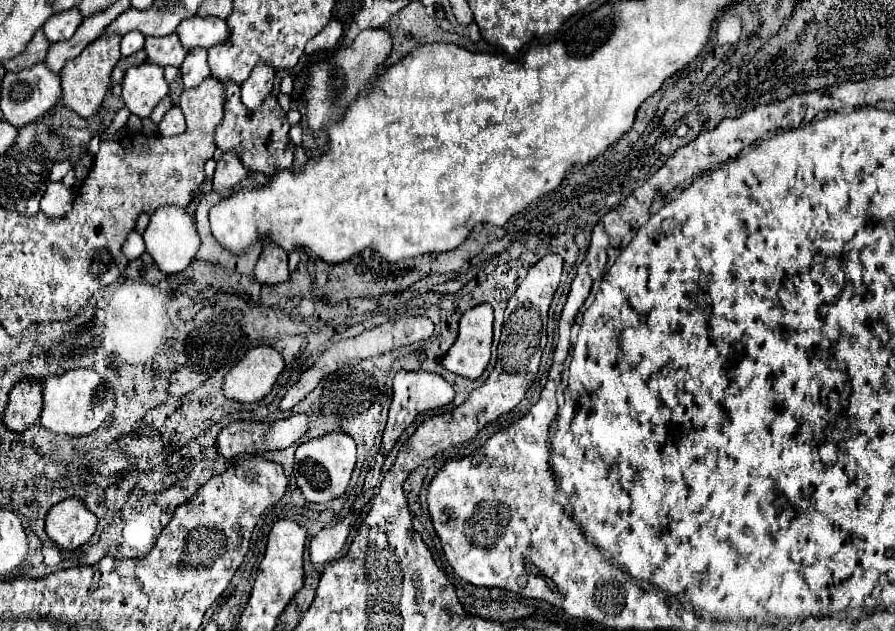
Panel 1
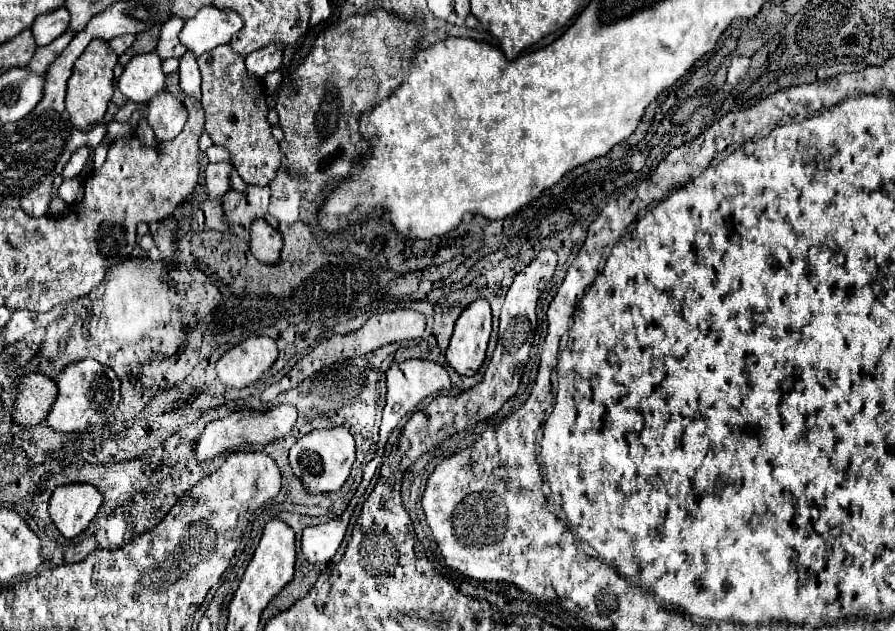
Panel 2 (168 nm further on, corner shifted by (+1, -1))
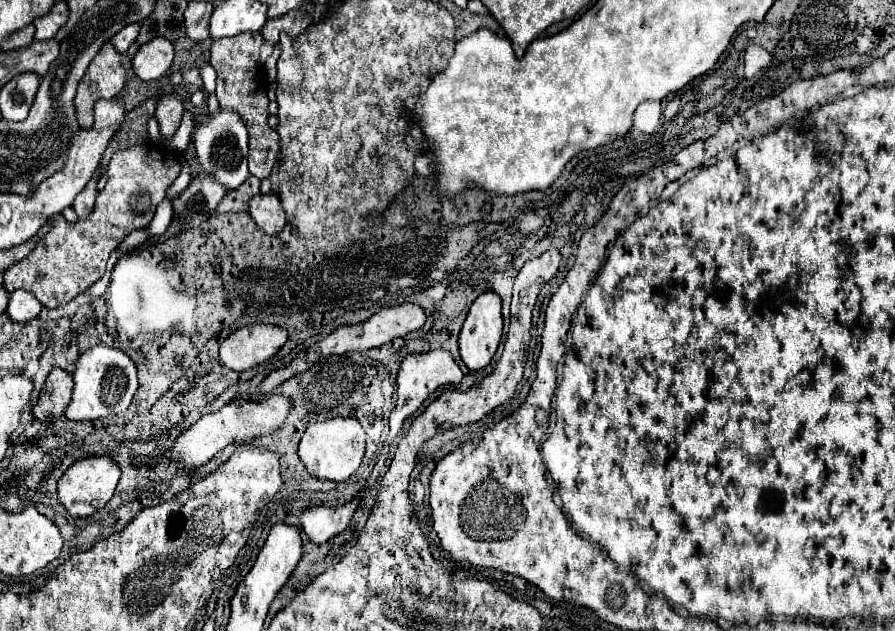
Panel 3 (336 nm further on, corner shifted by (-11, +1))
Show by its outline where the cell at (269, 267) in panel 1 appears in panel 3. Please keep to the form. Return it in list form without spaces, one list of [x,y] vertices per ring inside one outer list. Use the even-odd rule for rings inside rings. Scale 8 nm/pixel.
[[[268,193],[268,195],[254,195],[248,201],[248,213],[250,217],[256,221],[256,225],[266,233],[266,235],[276,235],[282,231],[282,227],[286,225],[286,213],[280,205],[278,195]]]

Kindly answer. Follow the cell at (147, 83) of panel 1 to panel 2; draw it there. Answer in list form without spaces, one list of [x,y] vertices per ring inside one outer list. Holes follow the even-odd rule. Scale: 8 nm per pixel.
[[[144,53],[130,59],[118,81],[122,95],[134,103],[150,103],[154,95],[166,91],[166,75],[156,53]]]

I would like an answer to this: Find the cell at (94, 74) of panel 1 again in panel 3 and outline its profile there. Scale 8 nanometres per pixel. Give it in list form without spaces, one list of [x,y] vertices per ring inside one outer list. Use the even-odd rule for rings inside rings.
[[[110,41],[102,45],[98,55],[92,59],[86,75],[78,83],[74,97],[78,125],[84,129],[92,127],[92,109],[98,99],[114,99],[126,83],[126,71],[120,61],[120,53]]]

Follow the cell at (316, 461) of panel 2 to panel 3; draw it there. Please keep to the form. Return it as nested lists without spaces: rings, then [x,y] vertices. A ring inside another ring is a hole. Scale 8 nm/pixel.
[[[334,417],[320,423],[310,423],[300,439],[298,457],[314,477],[330,481],[346,481],[362,463],[364,427],[354,417]]]

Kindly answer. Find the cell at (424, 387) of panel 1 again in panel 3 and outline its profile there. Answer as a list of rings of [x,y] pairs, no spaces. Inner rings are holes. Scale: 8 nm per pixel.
[[[434,349],[434,351],[428,351],[428,353],[412,353],[412,355],[408,355],[402,361],[398,377],[396,377],[398,401],[396,401],[396,409],[390,415],[390,433],[388,433],[386,443],[390,445],[390,441],[400,433],[404,419],[408,415],[412,415],[428,399],[428,395],[432,391],[436,391],[442,385],[458,385],[460,381],[462,381],[462,371],[460,371],[458,363],[452,359],[452,355],[448,351]]]

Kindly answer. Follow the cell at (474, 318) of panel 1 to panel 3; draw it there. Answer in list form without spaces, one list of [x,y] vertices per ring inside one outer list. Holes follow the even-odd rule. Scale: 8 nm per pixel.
[[[494,291],[482,293],[470,307],[460,331],[460,357],[470,371],[484,369],[502,337],[500,297]]]

